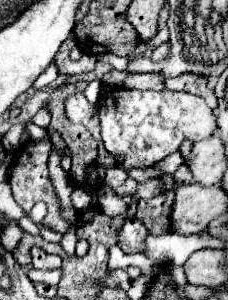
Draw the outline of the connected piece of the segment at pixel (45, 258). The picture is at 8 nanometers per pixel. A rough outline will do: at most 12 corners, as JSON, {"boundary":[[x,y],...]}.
{"boundary":[[38,246],[30,250],[36,269],[53,270],[62,259],[43,251]]}

